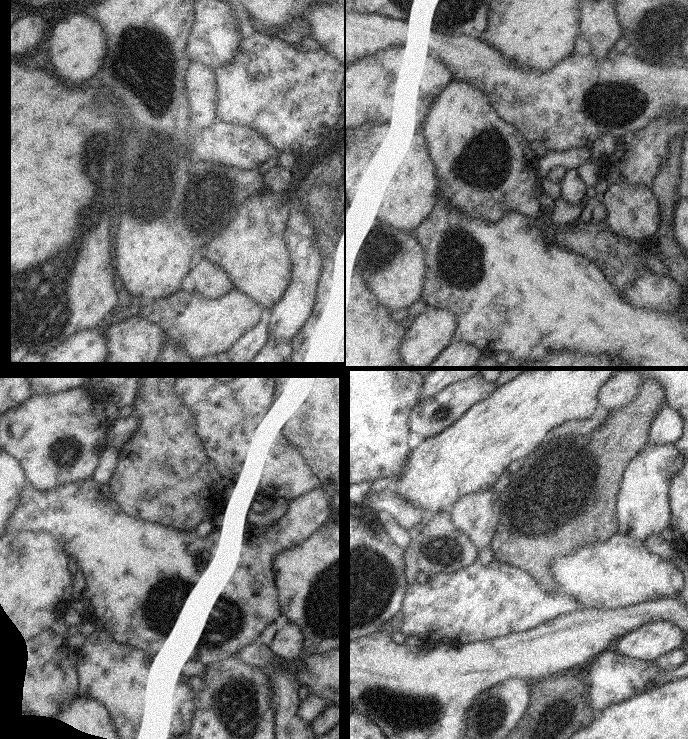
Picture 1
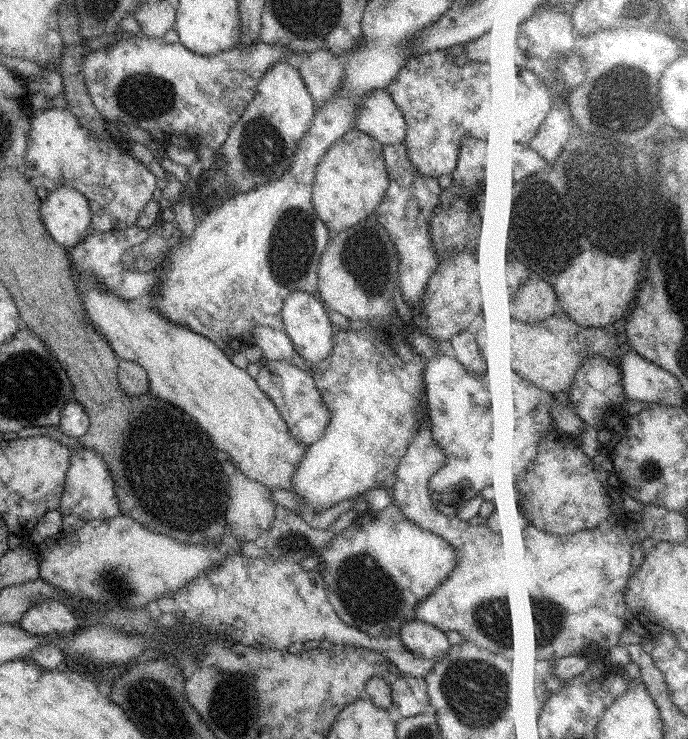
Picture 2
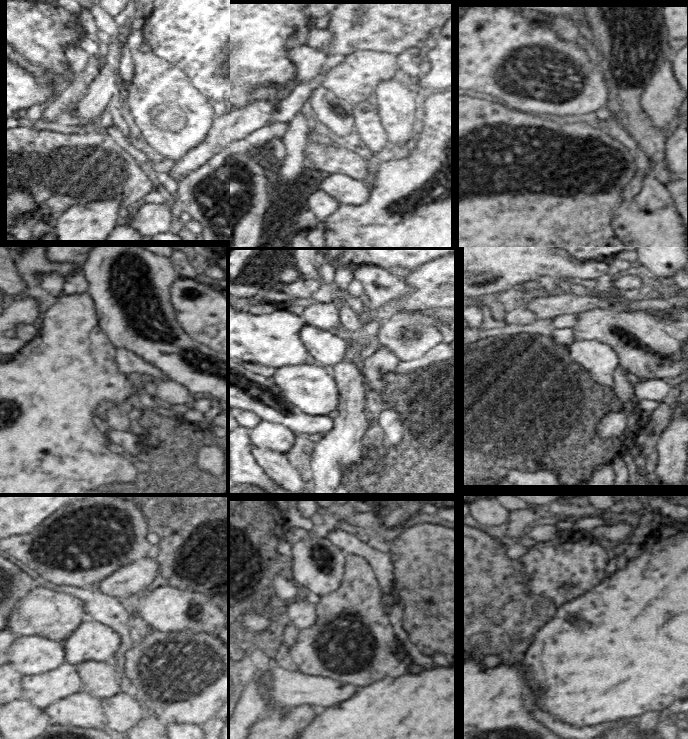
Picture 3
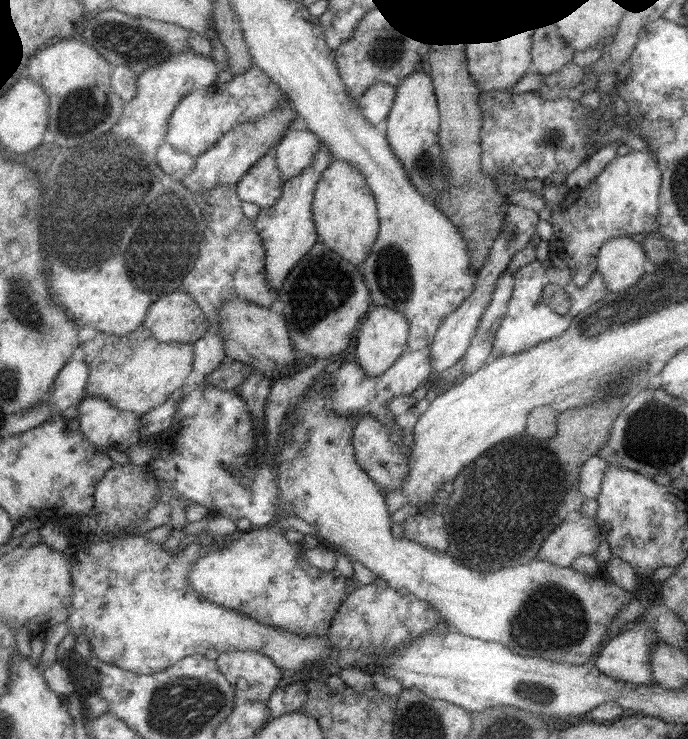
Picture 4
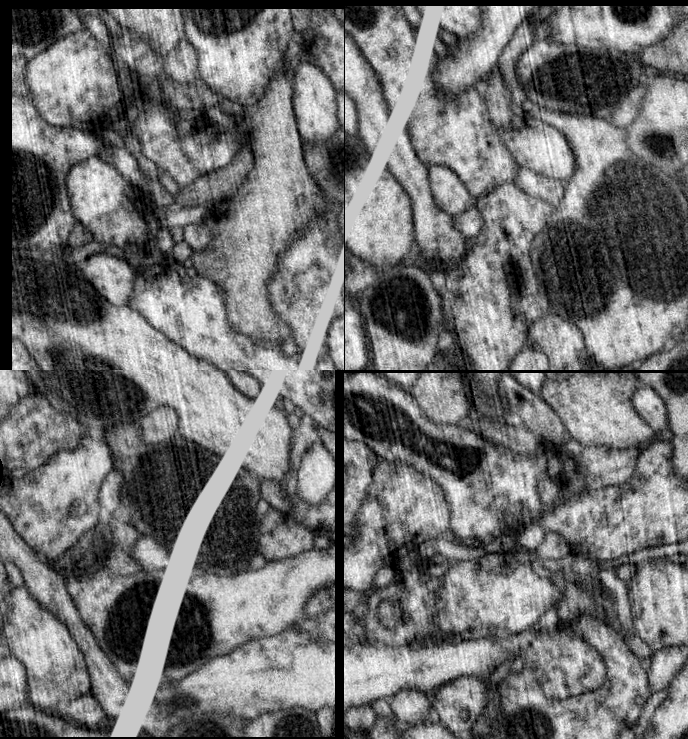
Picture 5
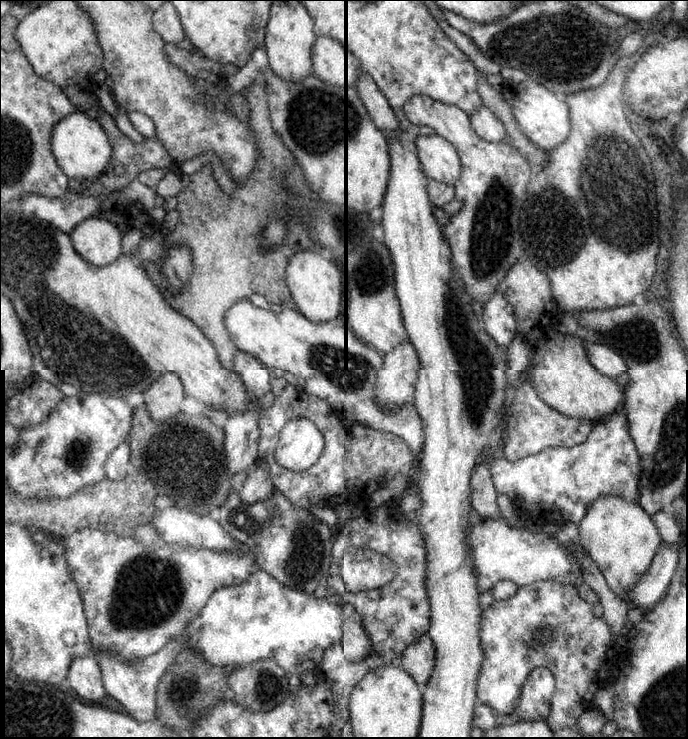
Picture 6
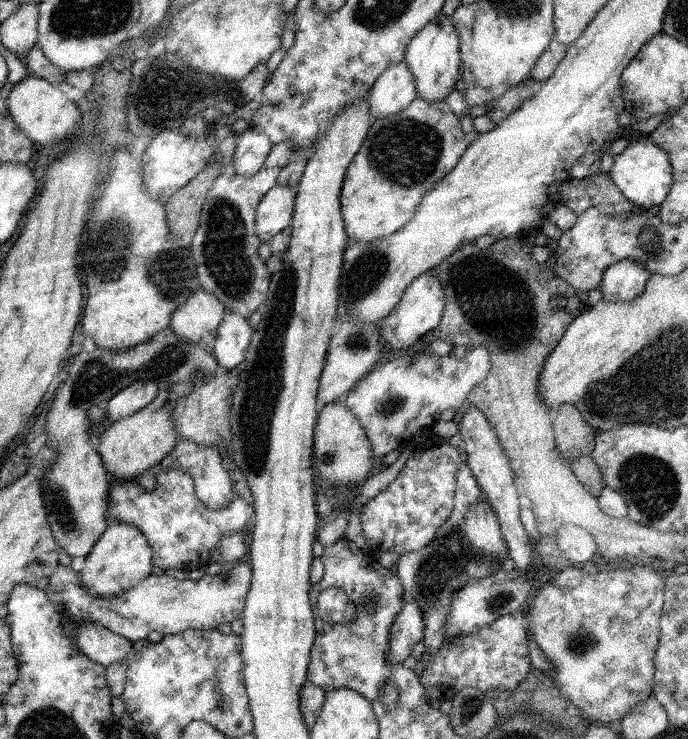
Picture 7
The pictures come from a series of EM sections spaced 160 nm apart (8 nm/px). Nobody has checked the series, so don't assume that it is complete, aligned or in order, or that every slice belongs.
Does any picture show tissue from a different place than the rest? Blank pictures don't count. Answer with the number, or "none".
3

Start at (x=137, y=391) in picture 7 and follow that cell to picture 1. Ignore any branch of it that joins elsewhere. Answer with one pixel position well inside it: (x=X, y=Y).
(x=85, y=352)

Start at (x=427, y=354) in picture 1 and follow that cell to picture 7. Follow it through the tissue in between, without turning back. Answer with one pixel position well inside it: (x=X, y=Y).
(x=421, y=309)

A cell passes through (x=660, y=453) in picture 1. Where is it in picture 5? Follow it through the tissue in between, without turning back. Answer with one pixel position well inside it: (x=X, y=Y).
(x=146, y=552)

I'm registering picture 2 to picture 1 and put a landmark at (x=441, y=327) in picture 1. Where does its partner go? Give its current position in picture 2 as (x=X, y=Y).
(x=299, y=326)

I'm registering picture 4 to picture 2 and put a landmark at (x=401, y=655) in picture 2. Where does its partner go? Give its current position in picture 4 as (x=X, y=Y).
(x=265, y=678)

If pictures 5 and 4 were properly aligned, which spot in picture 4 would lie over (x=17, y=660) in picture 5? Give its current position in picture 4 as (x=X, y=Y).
(x=670, y=664)

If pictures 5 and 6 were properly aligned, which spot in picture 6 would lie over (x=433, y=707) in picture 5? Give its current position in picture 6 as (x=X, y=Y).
(x=388, y=662)

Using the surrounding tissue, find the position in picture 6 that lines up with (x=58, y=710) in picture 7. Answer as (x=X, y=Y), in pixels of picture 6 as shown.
(x=679, y=664)

